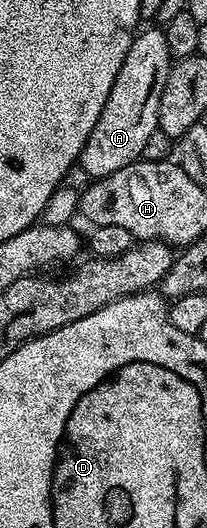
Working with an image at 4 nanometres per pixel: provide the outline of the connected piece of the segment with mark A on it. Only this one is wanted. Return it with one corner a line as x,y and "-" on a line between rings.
149,25
138,30
131,41
131,49
127,49
127,57
123,57
123,65
119,68
119,77
115,77
115,85
111,85
111,93
107,97
107,105
103,105
103,113
99,113
99,121
95,121
95,129
91,129
91,137
87,137
87,145
83,145
79,160
80,170
89,174
90,180
102,179
118,169
138,162
143,153
143,145
147,145
151,133
155,133
159,121
159,97
163,97
163,85
167,85
167,73
171,66
171,56
167,49
167,37
164,30
157,25

